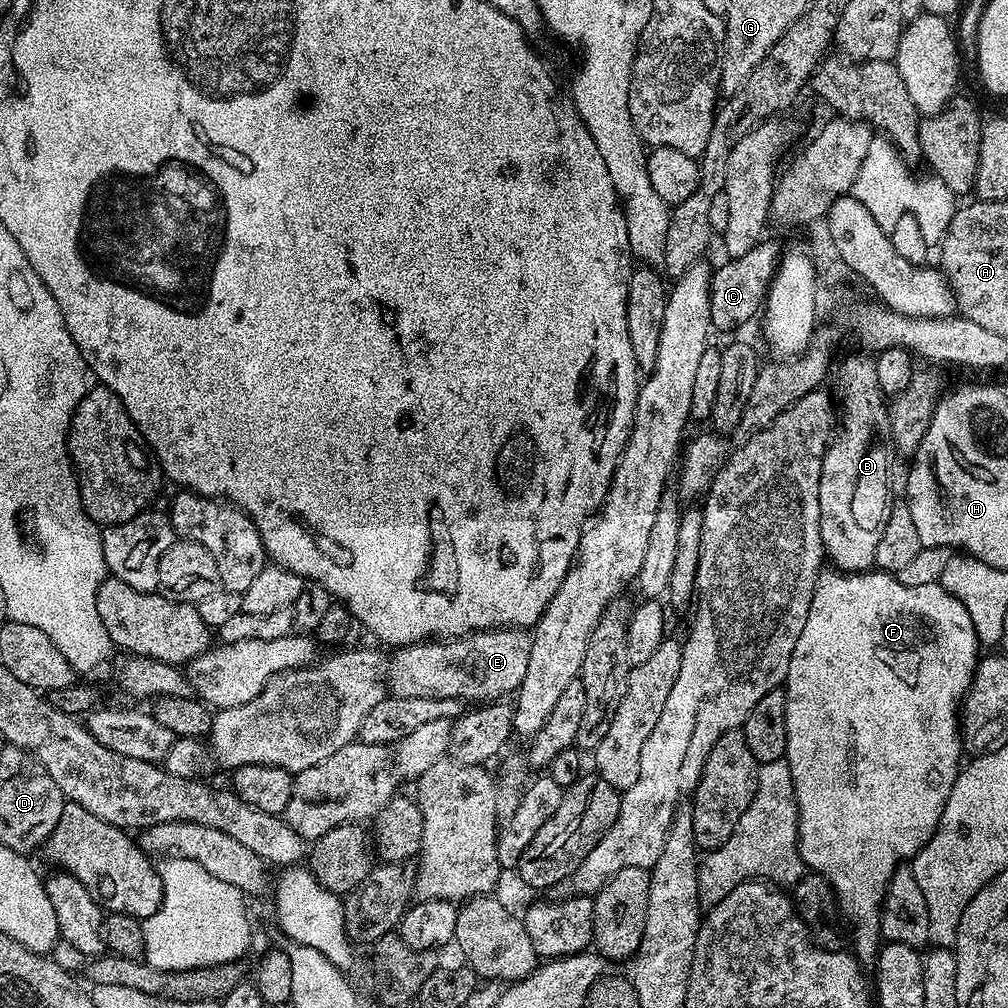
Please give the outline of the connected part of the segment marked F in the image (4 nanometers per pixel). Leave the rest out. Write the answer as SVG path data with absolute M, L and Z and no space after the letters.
M839 570L821 571L816 579L814 598L810 602L810 614L806 614L806 626L802 626L802 634L798 634L798 642L794 646L794 654L790 658L790 670L783 682L786 697L786 750L783 759L790 766L790 778L794 778L794 798L798 806L798 850L804 860L805 869L825 876L836 894L839 911L843 919L852 923L850 940L856 949L857 961L875 961L878 945L881 943L880 907L884 905L884 895L888 883L897 868L919 852L934 834L938 822L942 818L942 810L946 806L946 798L950 798L950 790L960 773L962 759L961 737L961 701L971 685L978 661L976 651L982 648L976 639L974 622L970 622L970 614L966 606L954 594L947 592L940 583L924 586L906 586L897 580L891 572L869 570L867 572L841 572Z

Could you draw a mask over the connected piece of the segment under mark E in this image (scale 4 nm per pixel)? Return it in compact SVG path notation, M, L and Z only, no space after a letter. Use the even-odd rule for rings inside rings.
M485 628L483 632L468 632L465 636L421 640L419 644L405 644L391 649L392 661L386 664L386 684L391 695L398 698L454 698L461 702L496 702L515 693L526 666L530 666L531 635L518 628Z

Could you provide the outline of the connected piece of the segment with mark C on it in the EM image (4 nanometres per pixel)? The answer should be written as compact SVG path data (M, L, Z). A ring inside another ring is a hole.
M761 239L760 243L754 245L746 254L725 259L725 264L713 271L710 282L710 318L713 329L721 328L722 331L728 332L731 328L761 315L764 298L776 276L782 255L779 242L768 239Z

